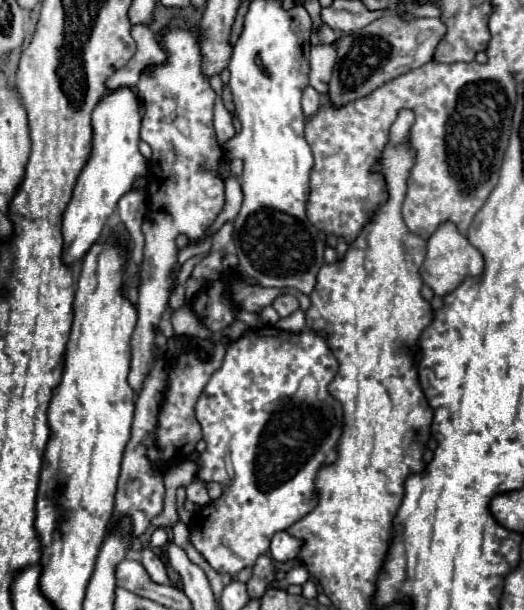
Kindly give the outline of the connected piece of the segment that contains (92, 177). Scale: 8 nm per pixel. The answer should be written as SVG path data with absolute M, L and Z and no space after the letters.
M118 89L114 93L108 93L96 105L92 113L92 127L94 127L92 155L86 167L82 169L78 183L74 187L74 195L64 211L64 221L62 221L64 265L74 265L84 259L90 247L100 239L102 229L108 217L114 213L120 197L132 189L132 181L136 177L148 173L148 161L138 151L140 121L142 121L140 101L136 93L130 89Z

